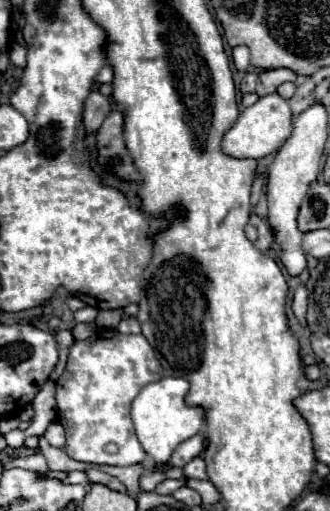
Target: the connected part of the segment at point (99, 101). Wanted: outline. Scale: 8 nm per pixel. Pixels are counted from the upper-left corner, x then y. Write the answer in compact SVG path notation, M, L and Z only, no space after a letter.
M92 91L90 97L86 99L86 109L84 109L84 125L88 133L96 133L96 129L102 125L104 117L112 111L112 101L104 97L100 91Z

